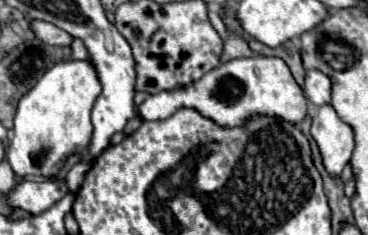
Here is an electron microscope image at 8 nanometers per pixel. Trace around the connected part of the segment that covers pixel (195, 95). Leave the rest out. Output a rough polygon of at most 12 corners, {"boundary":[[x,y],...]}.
{"boundary":[[231,59],[149,95],[139,117],[197,109],[217,125],[255,113],[301,123],[309,99],[285,61]]}

